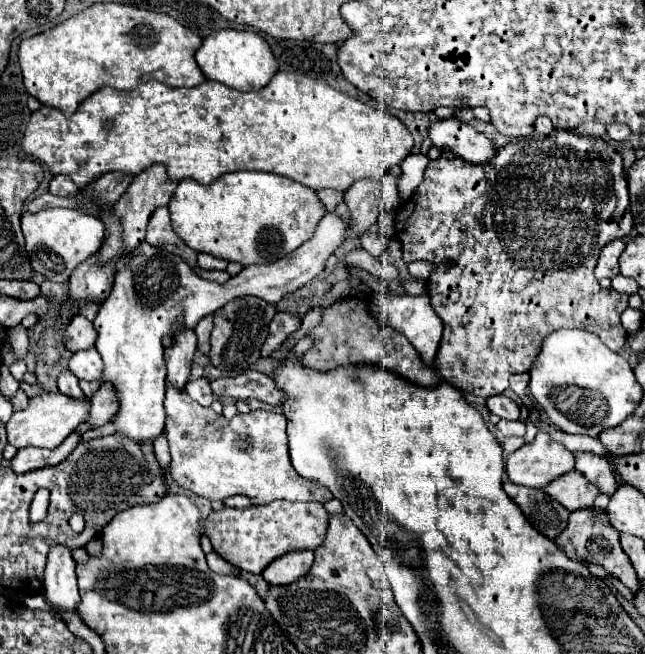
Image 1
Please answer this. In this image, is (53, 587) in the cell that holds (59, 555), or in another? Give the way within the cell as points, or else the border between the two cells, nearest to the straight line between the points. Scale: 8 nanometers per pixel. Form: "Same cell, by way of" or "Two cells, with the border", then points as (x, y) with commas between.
Same cell, by way of (52, 579)

